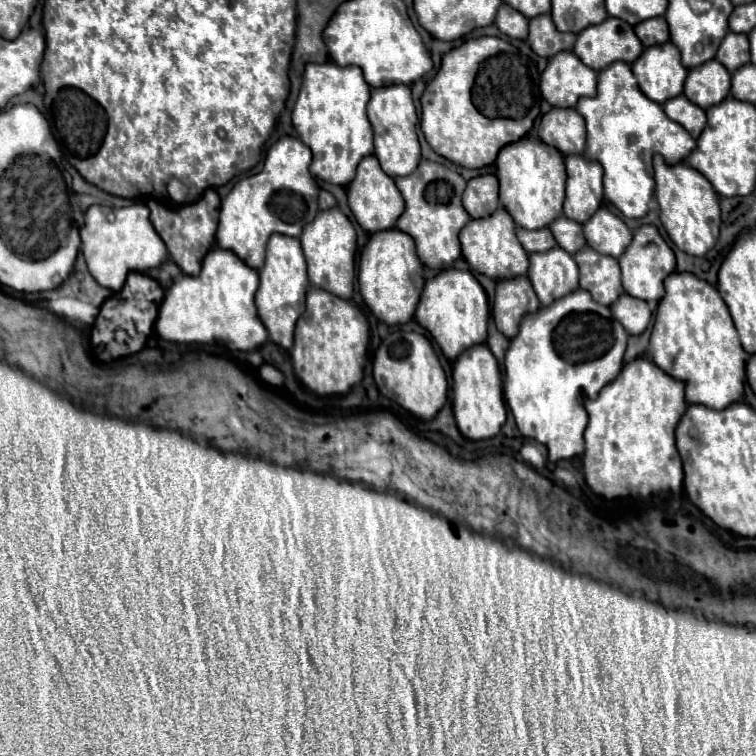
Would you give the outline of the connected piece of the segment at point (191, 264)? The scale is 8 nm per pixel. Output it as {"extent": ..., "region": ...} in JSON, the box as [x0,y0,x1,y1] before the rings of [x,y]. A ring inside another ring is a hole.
{"extent":[147,188,221,276],"region":[[[209,188],[209,190],[205,190],[205,194],[197,202],[183,204],[175,210],[171,210],[171,208],[155,202],[155,200],[149,200],[147,206],[151,210],[151,222],[157,230],[157,234],[161,236],[161,240],[165,242],[169,256],[177,262],[177,266],[185,274],[191,274],[191,276],[199,274],[205,254],[215,244],[215,230],[219,224],[219,206],[221,206],[219,194],[213,188]]]}

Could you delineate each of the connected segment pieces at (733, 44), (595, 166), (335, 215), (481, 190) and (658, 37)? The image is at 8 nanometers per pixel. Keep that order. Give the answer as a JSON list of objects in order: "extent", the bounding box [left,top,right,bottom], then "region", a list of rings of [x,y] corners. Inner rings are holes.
[{"extent":[717,32,749,70],"region":[[[727,32],[723,38],[719,50],[717,50],[719,62],[727,66],[727,70],[737,70],[739,66],[749,62],[749,38],[747,34],[737,34],[737,32]]]},{"extent":[565,154,603,224],"region":[[[583,154],[565,156],[567,186],[565,186],[565,216],[583,224],[603,200],[603,168],[599,162]]]},{"extent":[299,206,357,300],"region":[[[337,206],[321,210],[315,216],[315,220],[303,228],[299,240],[307,258],[311,284],[323,290],[331,290],[331,294],[339,294],[339,298],[351,300],[355,280],[355,246],[357,246],[357,234],[351,220]]]},{"extent":[463,174,499,218],"region":[[[493,174],[475,176],[467,182],[463,206],[471,218],[483,218],[499,208],[499,182]]]},{"extent":[635,16,669,46],"region":[[[663,16],[639,22],[635,26],[635,34],[643,42],[643,46],[653,46],[653,44],[661,44],[661,42],[669,40],[669,28],[667,28],[667,22]]]}]

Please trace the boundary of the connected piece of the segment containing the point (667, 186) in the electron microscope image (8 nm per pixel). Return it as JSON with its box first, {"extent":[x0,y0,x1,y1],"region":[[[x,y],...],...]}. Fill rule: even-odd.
{"extent":[653,156,721,256],"region":[[[663,156],[653,158],[655,166],[655,196],[661,208],[661,222],[673,240],[673,244],[693,256],[703,256],[713,248],[719,236],[721,212],[719,212],[719,194],[713,190],[711,182],[685,162],[667,164]]]}

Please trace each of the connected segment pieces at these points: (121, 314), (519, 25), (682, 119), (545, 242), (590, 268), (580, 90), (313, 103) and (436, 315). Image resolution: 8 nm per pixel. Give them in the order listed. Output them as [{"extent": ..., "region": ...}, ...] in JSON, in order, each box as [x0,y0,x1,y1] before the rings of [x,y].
[{"extent":[91,272,163,362],"region":[[[131,272],[127,276],[123,290],[115,292],[111,298],[107,298],[103,302],[101,312],[93,324],[91,344],[97,352],[97,358],[109,362],[109,360],[139,352],[145,346],[145,342],[153,330],[161,300],[163,300],[163,290],[157,280],[153,280],[151,276],[141,274],[141,272]]]},{"extent":[495,4,529,40],"region":[[[501,4],[497,18],[495,18],[495,24],[503,34],[507,34],[511,38],[519,38],[519,40],[527,38],[527,22],[529,20],[523,14],[519,14],[515,8],[511,8],[507,4]]]},{"extent":[663,94,707,138],"region":[[[683,94],[667,100],[667,102],[663,104],[663,110],[665,110],[665,114],[667,114],[671,120],[679,122],[693,138],[699,138],[699,134],[703,132],[703,128],[705,128],[705,124],[707,124],[705,110],[699,108],[699,106],[695,106],[695,104],[693,104],[691,100],[687,100]]]},{"extent":[517,228,557,252],"region":[[[517,228],[517,238],[527,252],[543,252],[557,244],[549,228],[539,228],[539,230]]]},{"extent":[573,246,623,306],"region":[[[583,246],[573,258],[579,264],[579,286],[587,290],[595,302],[611,306],[611,302],[623,294],[621,270],[615,258],[599,254],[591,246]]]},{"extent":[539,50,597,108],"region":[[[563,50],[549,60],[539,86],[551,106],[575,108],[581,96],[595,96],[597,72],[585,66],[573,52]]]},{"extent":[293,62,373,186],"region":[[[335,62],[307,64],[299,98],[293,108],[293,126],[311,148],[311,174],[331,184],[347,186],[355,178],[359,160],[373,152],[373,130],[367,117],[369,84],[359,66],[339,66]]]},{"extent":[415,268,489,360],"region":[[[447,268],[425,282],[415,318],[423,328],[431,332],[431,336],[441,346],[443,354],[453,360],[467,346],[475,346],[475,342],[485,342],[489,320],[487,294],[469,270]]]}]

